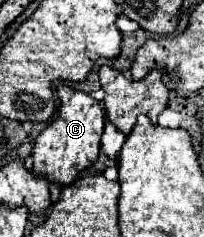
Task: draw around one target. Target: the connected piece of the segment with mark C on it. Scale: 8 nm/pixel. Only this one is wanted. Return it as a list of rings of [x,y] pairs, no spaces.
[[[62,82],[56,86],[56,96],[60,100],[56,118],[38,134],[34,142],[32,172],[44,174],[50,182],[66,186],[74,182],[84,168],[96,162],[100,152],[100,134],[104,128],[104,110],[90,94],[74,90]]]

